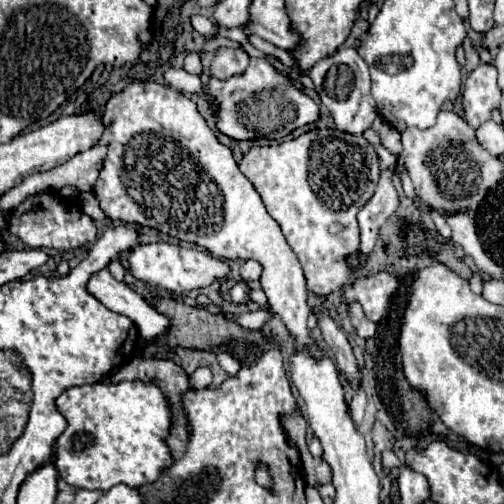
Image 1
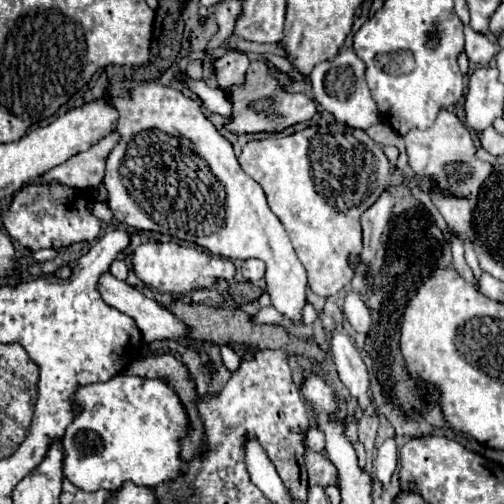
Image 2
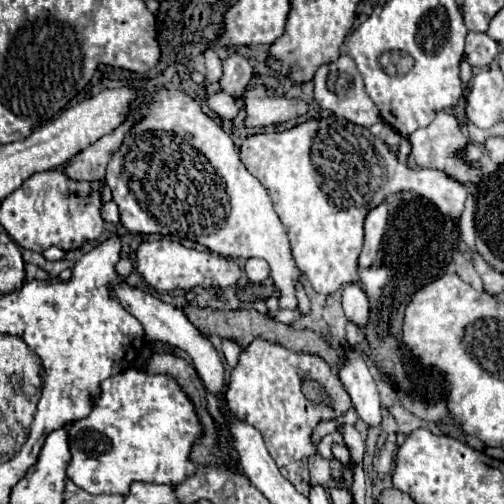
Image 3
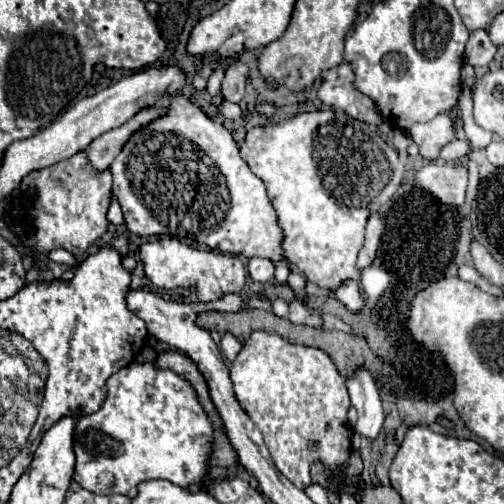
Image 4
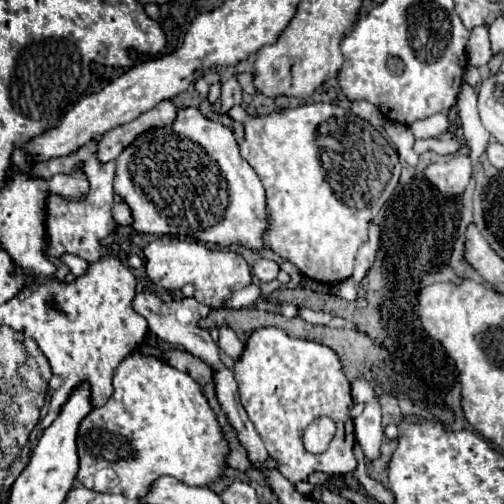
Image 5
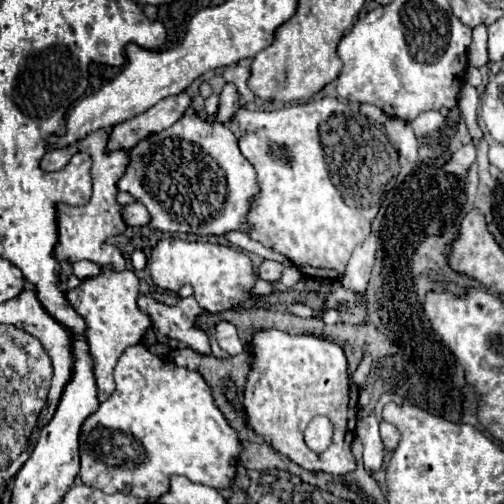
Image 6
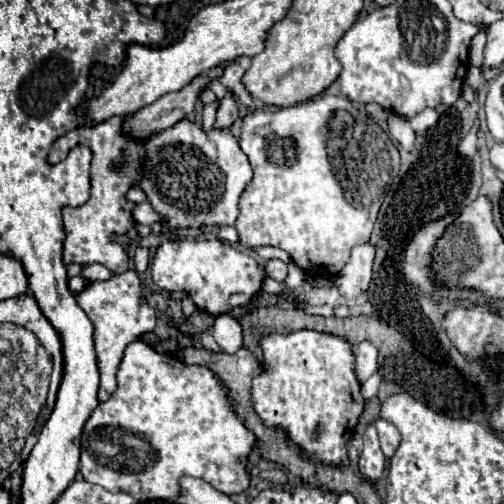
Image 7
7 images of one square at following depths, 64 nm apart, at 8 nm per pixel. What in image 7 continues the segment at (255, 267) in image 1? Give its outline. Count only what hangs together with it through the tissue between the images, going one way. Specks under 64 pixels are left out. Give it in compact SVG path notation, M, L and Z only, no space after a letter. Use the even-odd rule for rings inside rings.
M268 260L264 272L266 272L267 277L283 282L288 273L287 264L280 262L280 260Z

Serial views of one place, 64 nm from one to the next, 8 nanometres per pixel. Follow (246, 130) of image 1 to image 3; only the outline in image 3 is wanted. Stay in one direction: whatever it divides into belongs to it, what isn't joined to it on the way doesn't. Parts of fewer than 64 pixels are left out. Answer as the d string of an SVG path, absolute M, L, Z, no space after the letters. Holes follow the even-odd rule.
M264 84L248 86L244 96L244 126L246 128L262 128L272 124L282 124L286 120L300 118L308 114L310 104L302 98L282 98L268 94L268 88Z

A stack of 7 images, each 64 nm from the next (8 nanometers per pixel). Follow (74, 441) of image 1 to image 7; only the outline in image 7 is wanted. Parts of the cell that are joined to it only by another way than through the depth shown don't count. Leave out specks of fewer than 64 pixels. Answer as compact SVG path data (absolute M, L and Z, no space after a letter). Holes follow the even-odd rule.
M136 340L132 344L126 346L124 350L124 358L120 360L120 366L118 366L118 372L116 372L116 380L118 380L118 388L116 392L106 400L106 402L100 402L98 408L92 412L92 416L88 418L88 422L84 424L84 430L82 430L82 456L80 456L80 474L86 482L90 484L98 484L102 488L106 488L108 492L126 492L138 500L170 500L170 498L176 498L180 488L178 488L178 480L182 476L194 476L194 478L202 478L206 480L208 484L212 484L216 490L224 492L224 494L238 494L242 490L248 488L250 480L248 480L248 474L246 474L246 460L248 460L248 454L252 452L252 446L254 446L254 434L250 430L244 428L244 424L236 418L236 414L232 412L230 408L230 402L224 394L224 388L220 386L220 382L214 378L214 374L208 370L208 368L202 368L202 366L186 366L182 364L176 356L164 356L164 354L158 354L156 350L152 350L148 344ZM112 428L122 428L122 430L128 430L132 434L138 434L140 436L140 442L112 442ZM142 448L148 448L148 456L150 456L150 450L152 450L152 458L150 462L144 458L144 452Z

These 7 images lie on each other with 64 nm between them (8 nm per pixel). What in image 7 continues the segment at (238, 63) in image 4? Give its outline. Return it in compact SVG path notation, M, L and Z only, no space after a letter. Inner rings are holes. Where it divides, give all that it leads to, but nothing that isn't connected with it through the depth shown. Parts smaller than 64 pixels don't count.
M226 92L226 96L220 100L218 114L216 114L216 128L228 128L238 118L238 102L232 92Z

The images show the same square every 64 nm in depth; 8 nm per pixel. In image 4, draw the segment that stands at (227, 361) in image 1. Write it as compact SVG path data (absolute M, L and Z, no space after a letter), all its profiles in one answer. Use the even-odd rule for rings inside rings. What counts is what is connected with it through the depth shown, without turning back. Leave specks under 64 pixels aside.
M224 334L224 336L222 336L222 342L220 342L220 350L222 350L222 354L232 362L232 360L238 356L238 352L242 350L242 344L240 344L232 334Z

